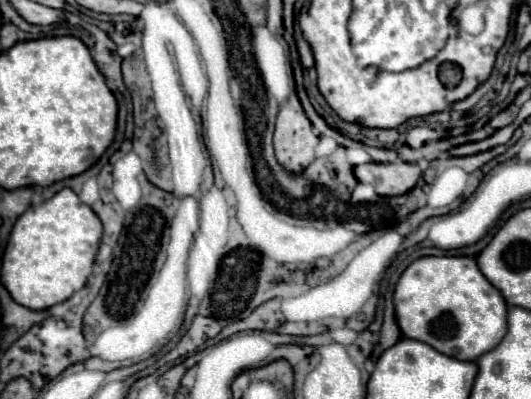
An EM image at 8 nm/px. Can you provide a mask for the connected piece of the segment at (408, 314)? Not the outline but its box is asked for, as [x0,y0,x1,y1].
[396,257,506,361]

